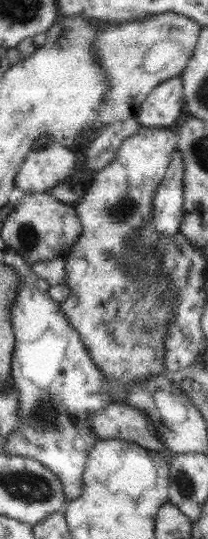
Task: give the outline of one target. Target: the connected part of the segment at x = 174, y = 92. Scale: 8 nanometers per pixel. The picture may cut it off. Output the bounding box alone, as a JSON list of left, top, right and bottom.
[136,76,185,127]

